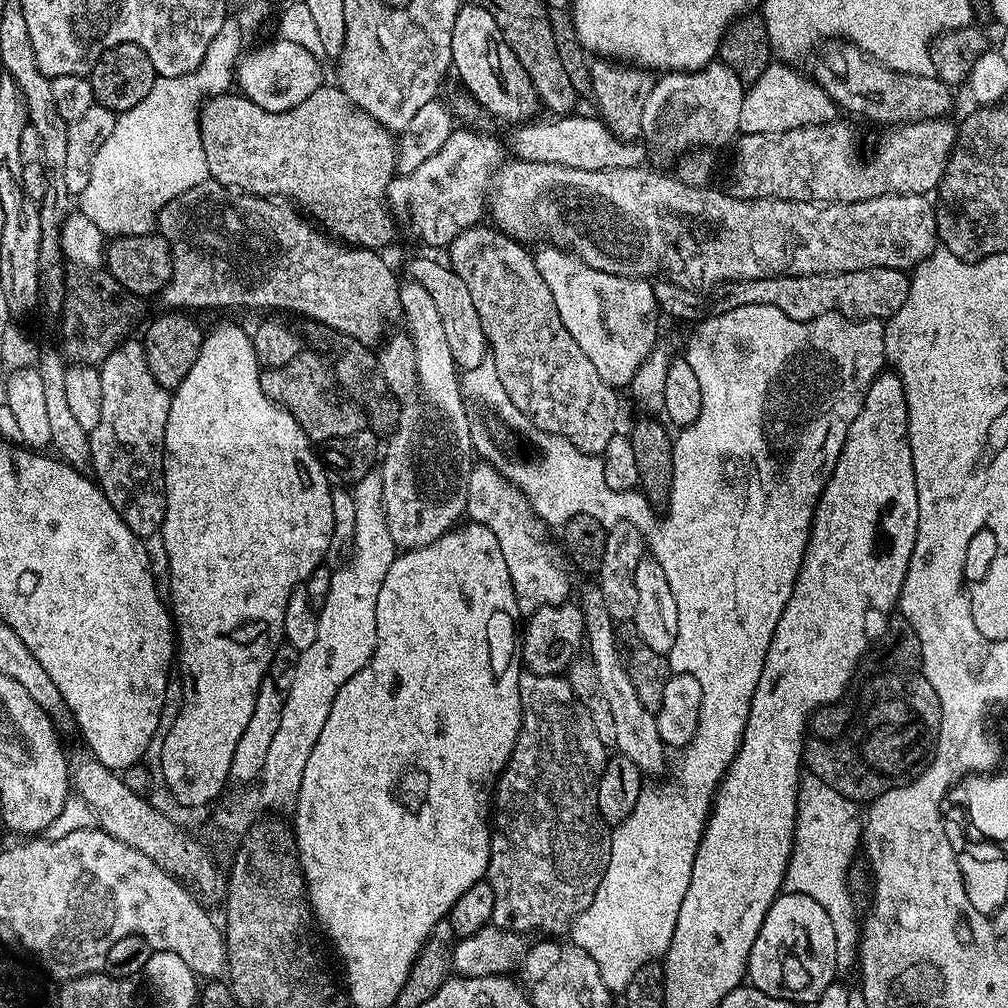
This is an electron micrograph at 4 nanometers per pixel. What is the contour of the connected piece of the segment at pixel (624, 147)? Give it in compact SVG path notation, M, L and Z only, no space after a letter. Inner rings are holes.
M569 114L559 118L547 118L541 124L524 122L516 132L516 145L511 155L526 162L546 162L558 166L570 166L574 170L598 170L607 168L638 168L645 163L645 149L636 142L625 142L610 131L603 120L592 116Z

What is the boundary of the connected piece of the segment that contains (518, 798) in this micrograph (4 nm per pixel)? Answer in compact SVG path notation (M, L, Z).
M524 674L520 677L520 705L523 714L520 715L520 737L516 739L514 750L508 759L508 767L500 773L494 789L494 819L491 821L492 841L490 842L490 858L488 859L488 875L486 877L489 886L494 890L494 914L492 924L497 928L504 928L508 932L529 934L528 932L544 932L540 934L564 934L571 929L572 922L579 912L585 912L594 902L594 894L602 882L602 874L608 865L612 838L610 825L600 816L598 810L598 798L596 797L596 782L606 766L610 752L598 738L598 730L594 730L594 722L590 714L574 698L574 690L570 690L567 679L563 675L558 676L534 676Z

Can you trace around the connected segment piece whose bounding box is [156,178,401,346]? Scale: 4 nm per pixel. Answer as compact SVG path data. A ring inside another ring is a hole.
M209 178L207 180L203 180L203 182L198 186L194 186L190 190L186 190L186 194L178 194L178 198L174 198L170 202L166 202L166 206L160 211L160 215L156 218L156 228L158 229L159 235L163 236L164 241L168 244L168 251L172 262L172 277L168 279L167 284L164 285L158 296L158 299L165 304L163 306L165 309L285 308L288 312L301 312L302 315L309 316L310 319L317 320L318 323L324 324L320 326L323 326L325 329L333 332L341 332L350 338L361 340L362 343L369 346L375 345L377 341L385 335L384 327L386 327L387 324L395 318L395 316L397 319L397 317L401 315L401 281L399 279L396 280L395 274L392 273L391 266L388 265L382 257L380 257L383 255L381 255L379 251L371 248L349 246L343 242L337 242L335 239L329 238L319 227L313 226L309 223L309 221L305 219L305 217L301 215L301 213L297 211L291 203L277 202L272 198L245 194L239 190L226 188L224 185L218 183L217 180Z

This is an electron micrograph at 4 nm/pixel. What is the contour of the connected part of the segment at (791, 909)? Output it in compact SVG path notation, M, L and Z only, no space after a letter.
M781 891L770 910L766 910L762 930L754 938L746 976L751 987L762 990L762 994L793 1000L797 1006L814 1003L838 976L830 914L814 898L806 898L806 894Z

